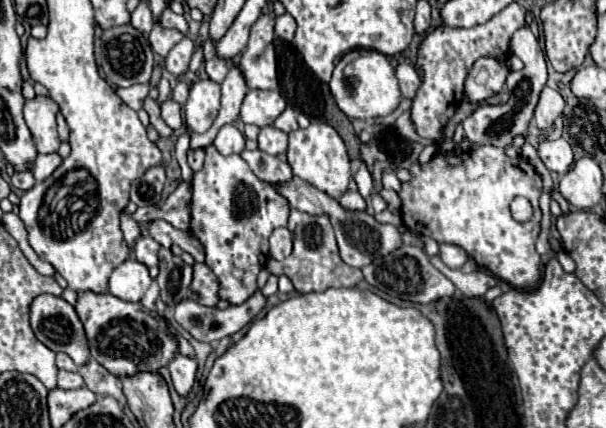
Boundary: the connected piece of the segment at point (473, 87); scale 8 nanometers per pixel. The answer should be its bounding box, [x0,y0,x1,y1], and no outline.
[465,56,509,102]

